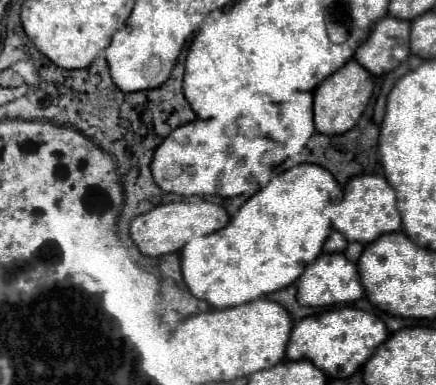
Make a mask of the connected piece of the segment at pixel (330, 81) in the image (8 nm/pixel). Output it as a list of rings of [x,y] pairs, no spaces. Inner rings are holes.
[[[355,59],[345,63],[337,73],[327,77],[315,91],[315,129],[323,135],[337,135],[353,129],[365,111],[371,95],[373,95],[373,81],[371,73],[357,65]]]

